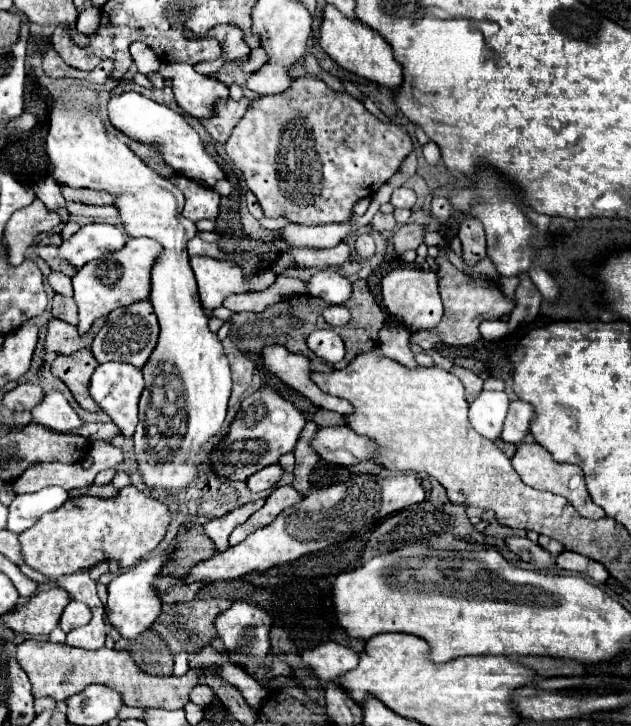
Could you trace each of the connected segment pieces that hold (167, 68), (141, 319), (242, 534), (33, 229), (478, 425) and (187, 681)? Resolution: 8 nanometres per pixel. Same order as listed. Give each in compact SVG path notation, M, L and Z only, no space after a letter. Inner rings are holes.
M162 64L160 74L172 82L178 106L194 118L212 116L212 104L228 96L226 84L198 74L190 64Z
M148 300L136 302L124 308L116 308L106 316L106 324L96 334L90 350L98 362L126 362L136 368L144 368L144 364L148 362L150 354L156 348L158 334L160 334L160 326L152 304Z
M278 486L278 488L274 488L274 492L266 498L266 504L232 532L230 544L234 546L234 544L242 542L248 534L252 534L258 528L264 528L266 524L270 524L286 506L292 506L292 504L296 504L300 500L302 500L302 494L294 486Z
M38 198L30 206L16 210L4 230L6 242L10 246L10 264L20 264L24 260L26 248L34 242L34 238L40 232L56 228L58 224L60 218L52 216Z
M480 392L478 398L470 404L470 424L478 434L488 440L498 440L508 412L506 392Z
M26 640L18 648L20 666L32 682L34 696L50 696L54 700L68 700L70 696L82 692L90 684L106 684L120 692L124 704L140 708L164 708L176 710L184 708L190 702L190 692L194 686L204 684L204 678L198 674L198 668L190 668L184 676L152 676L138 668L130 652L116 648L98 648L84 650L68 644L54 644L50 640Z

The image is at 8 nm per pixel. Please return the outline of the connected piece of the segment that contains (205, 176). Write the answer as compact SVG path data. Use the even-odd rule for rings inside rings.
M122 92L120 96L112 96L108 102L108 118L114 128L124 132L126 136L156 146L166 160L178 174L198 180L206 186L214 186L218 180L226 178L226 172L220 164L216 164L214 156L210 156L198 136L198 132L184 120L182 114L174 112L172 108L158 104L138 92Z

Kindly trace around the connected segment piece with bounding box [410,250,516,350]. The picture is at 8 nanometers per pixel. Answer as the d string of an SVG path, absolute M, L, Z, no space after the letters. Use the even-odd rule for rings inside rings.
M440 250L438 258L438 286L440 286L440 296L444 302L444 316L432 332L416 332L410 336L412 344L418 344L424 350L434 348L438 342L452 344L452 346L468 346L474 344L480 334L478 334L478 324L482 320L500 320L502 316L508 316L514 308L516 302L506 298L500 288L494 282L472 282L468 276L464 276L460 270L456 270L450 260L446 258L446 252Z

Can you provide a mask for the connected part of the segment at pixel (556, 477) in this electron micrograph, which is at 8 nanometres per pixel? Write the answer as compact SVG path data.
M520 444L518 446L518 452L516 456L512 458L512 466L514 470L520 474L522 482L536 488L536 490L550 490L554 494L560 494L564 496L570 504L574 504L574 508L584 516L584 518L604 518L604 510L600 506L596 506L586 490L586 484L584 484L584 474L580 470L580 466L574 466L574 464L560 464L556 462L548 452L546 448L540 448L540 444Z

